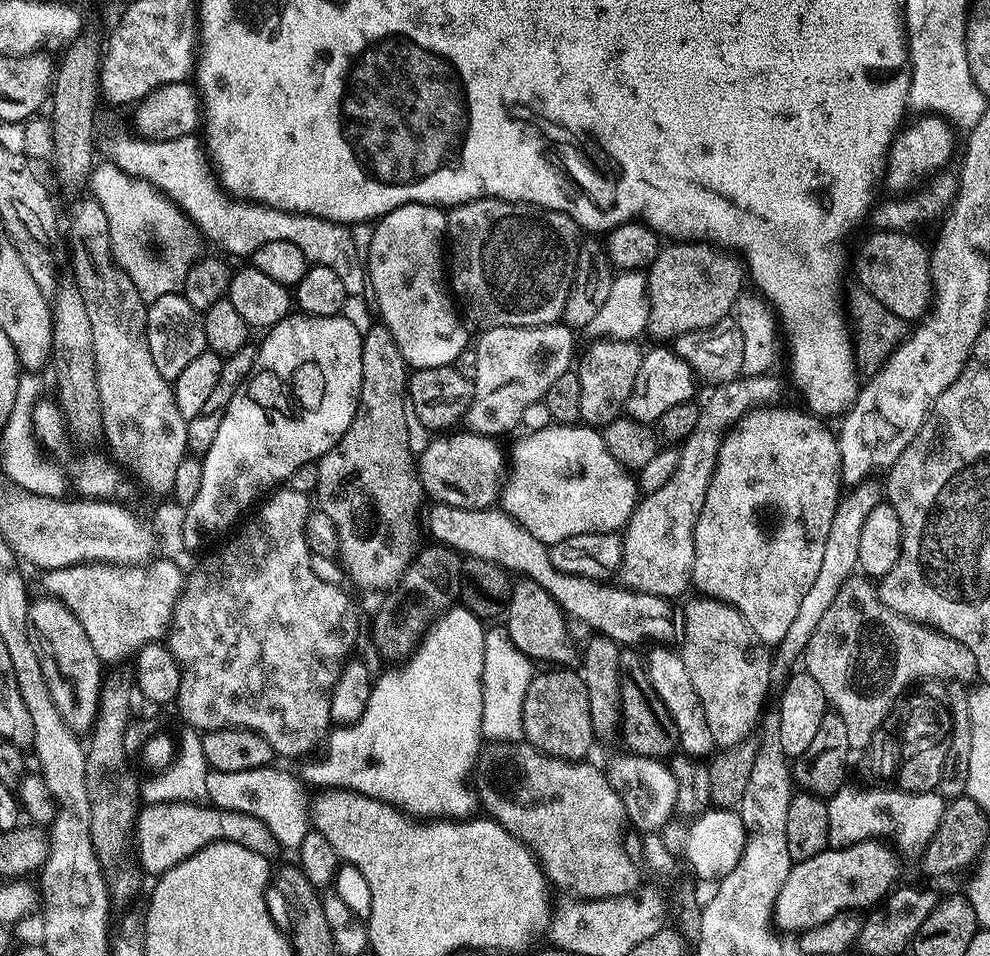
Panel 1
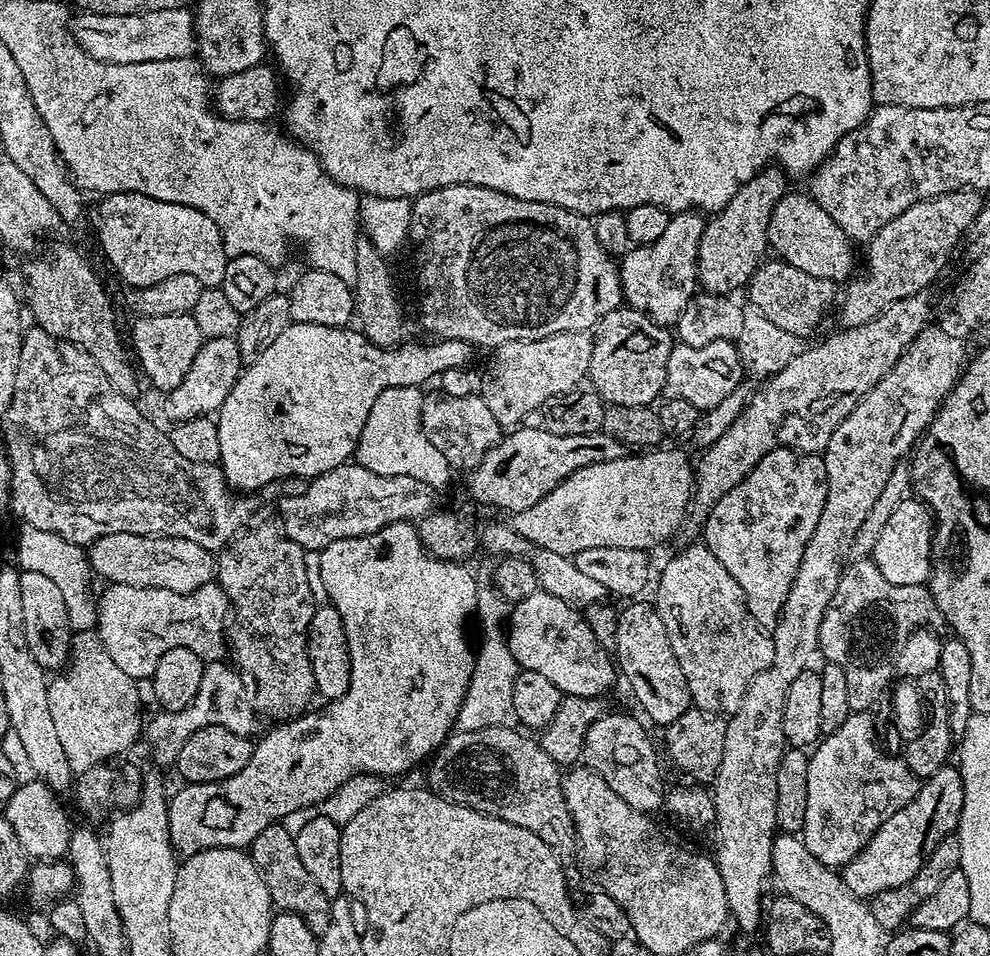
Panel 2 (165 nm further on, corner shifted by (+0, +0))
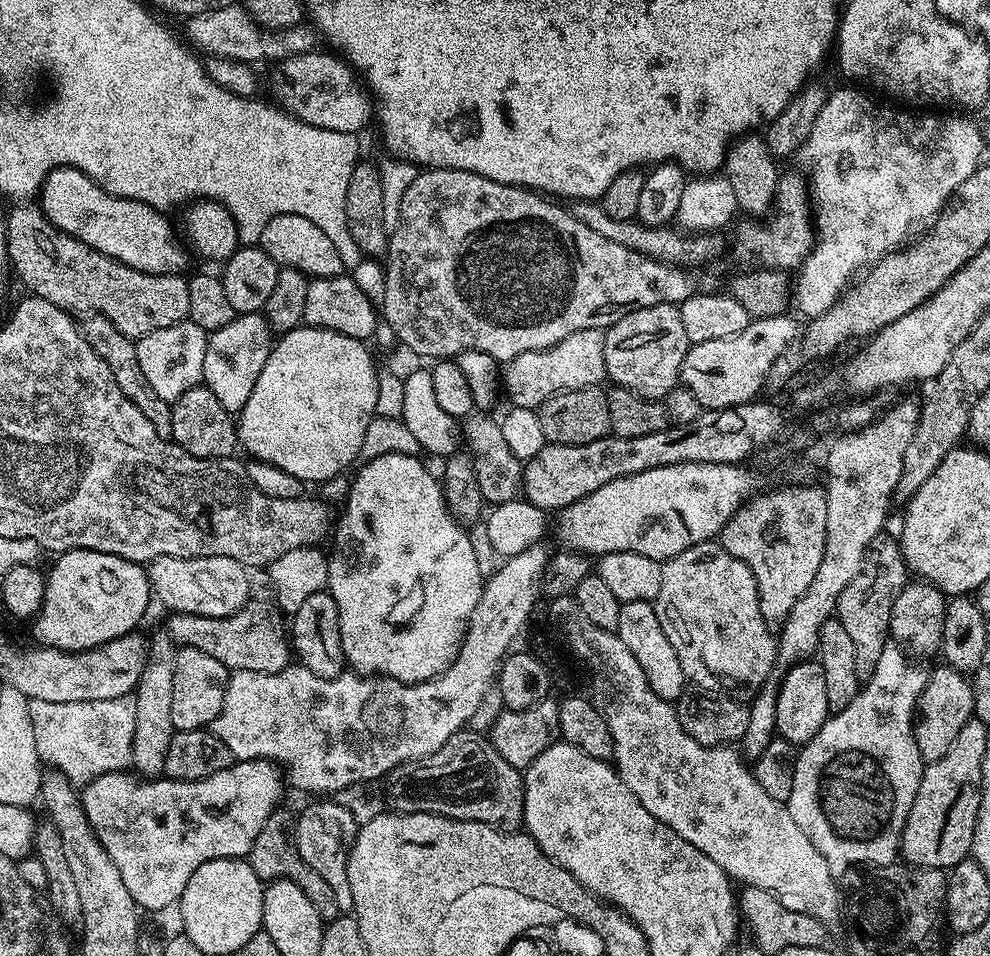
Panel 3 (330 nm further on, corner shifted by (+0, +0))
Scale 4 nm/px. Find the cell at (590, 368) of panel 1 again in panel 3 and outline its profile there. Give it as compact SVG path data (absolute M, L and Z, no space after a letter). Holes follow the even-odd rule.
M659 304L626 314L614 322L604 332L604 353L606 354L606 376L613 385L629 388L632 392L644 396L647 400L663 401L672 388L680 384L682 362L686 358L690 345L686 330L682 326L682 314L674 304Z

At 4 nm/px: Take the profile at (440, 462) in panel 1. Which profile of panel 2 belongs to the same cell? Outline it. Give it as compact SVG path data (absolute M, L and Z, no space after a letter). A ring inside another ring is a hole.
M517 427L501 435L500 441L477 462L476 467L467 473L468 492L480 504L488 508L501 508L515 514L530 510L554 486L561 484L574 470L582 470L598 462L614 462L626 454L625 445L607 436L602 430L594 434L574 434L559 436L550 434L544 428Z

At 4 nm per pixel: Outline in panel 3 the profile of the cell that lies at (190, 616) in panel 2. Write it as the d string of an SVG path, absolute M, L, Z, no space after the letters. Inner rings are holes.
M253 599L234 614L222 618L206 618L198 614L169 615L167 635L177 645L197 648L210 658L218 658L230 670L254 670L274 674L289 667L294 652L287 635L280 636L272 612L262 601Z

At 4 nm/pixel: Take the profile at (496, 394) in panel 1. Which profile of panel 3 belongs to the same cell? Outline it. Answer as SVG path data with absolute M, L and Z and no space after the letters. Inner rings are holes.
M599 328L578 330L552 348L530 350L507 361L502 368L502 388L517 408L535 408L554 398L559 392L569 392L589 386L600 386L606 380L604 332Z

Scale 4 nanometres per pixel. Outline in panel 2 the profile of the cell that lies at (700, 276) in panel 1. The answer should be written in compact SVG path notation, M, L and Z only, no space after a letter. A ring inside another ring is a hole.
M779 166L766 167L758 174L754 174L754 178L750 178L750 182L742 185L734 194L734 198L730 198L730 202L726 202L726 206L705 223L704 233L698 246L698 284L703 291L727 296L735 293L735 288L743 289L752 279L769 251L768 222L770 214L780 197L789 191L790 184L788 183L790 180L783 168Z

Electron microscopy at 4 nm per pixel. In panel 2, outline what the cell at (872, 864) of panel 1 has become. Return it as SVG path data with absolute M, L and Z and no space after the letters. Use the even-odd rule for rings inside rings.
M945 766L938 770L938 774L921 783L918 794L914 794L914 798L910 798L910 802L906 802L898 814L890 814L890 818L878 826L870 842L866 842L861 852L844 865L844 885L858 897L871 898L882 890L910 882L910 878L922 870L938 842L955 833L960 825L963 801L964 786L959 767Z

